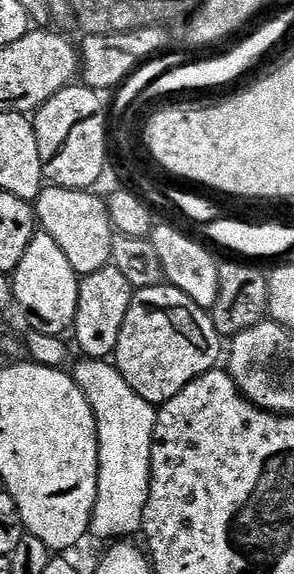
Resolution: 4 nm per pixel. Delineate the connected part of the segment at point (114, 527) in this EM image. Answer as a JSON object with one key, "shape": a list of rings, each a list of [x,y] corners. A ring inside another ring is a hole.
{"shape":[[[80,360],[76,367],[71,367],[70,373],[72,379],[78,384],[78,388],[82,388],[82,392],[86,396],[86,400],[90,404],[90,408],[94,412],[94,420],[96,421],[96,431],[98,432],[98,492],[96,493],[96,503],[92,509],[92,525],[90,527],[91,537],[96,538],[112,538],[108,540],[128,540],[133,536],[139,535],[144,525],[144,513],[146,512],[146,500],[150,496],[150,480],[152,479],[152,437],[154,436],[154,428],[156,427],[157,407],[151,402],[142,400],[142,396],[138,396],[138,392],[134,392],[134,388],[130,388],[130,384],[126,384],[126,380],[120,375],[115,365],[108,360]]]}

